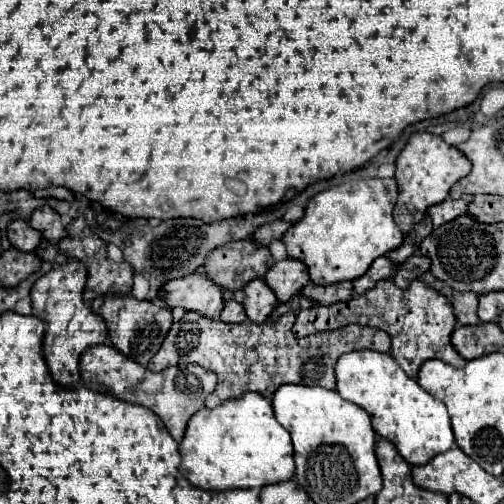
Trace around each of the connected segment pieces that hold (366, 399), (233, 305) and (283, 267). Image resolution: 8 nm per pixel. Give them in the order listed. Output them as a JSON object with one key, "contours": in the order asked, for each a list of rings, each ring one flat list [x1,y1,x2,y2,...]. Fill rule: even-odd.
{"contours":[[[358,349,346,353,336,363,336,379,336,391,344,399,368,411,374,431,380,437,394,441,396,449,410,465,424,465,454,445,446,405,424,391,416,379,408,377,390,353,380,353,374,349]],[[230,299,226,301,224,309,222,309,222,315,220,315,222,321,226,323,244,323,246,321,246,313,244,313,244,307,240,301,236,299]],[[294,257,276,261,264,279,266,279,268,287,276,293,278,301,288,301,292,295,300,293,304,285,310,283,306,265]]]}

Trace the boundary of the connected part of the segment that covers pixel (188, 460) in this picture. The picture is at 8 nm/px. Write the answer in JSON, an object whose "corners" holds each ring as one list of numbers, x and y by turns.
{"corners":[[242,393,214,409,202,407,188,421,180,443,180,473,206,491,254,489,294,477,290,433,276,421,270,401,258,393]]}

